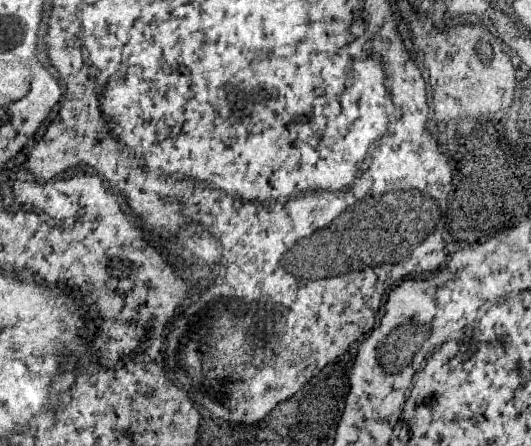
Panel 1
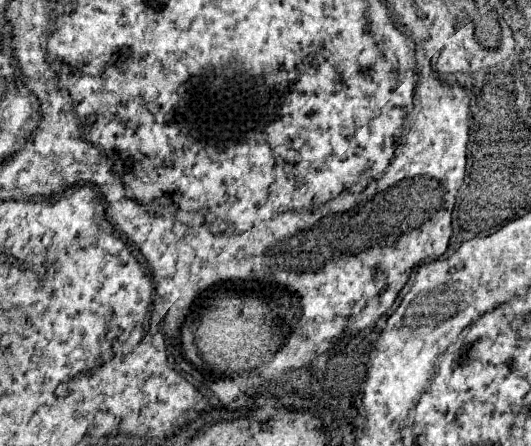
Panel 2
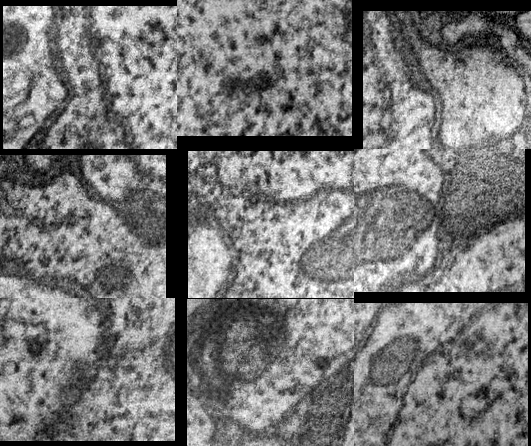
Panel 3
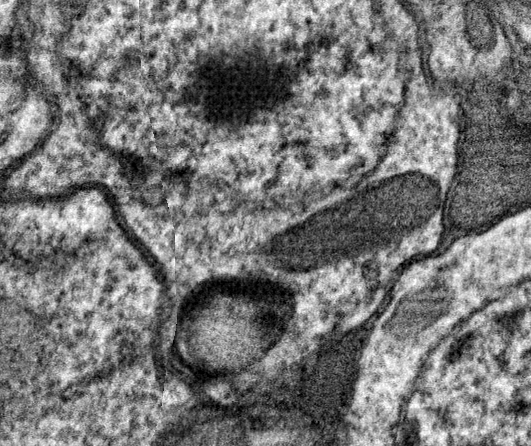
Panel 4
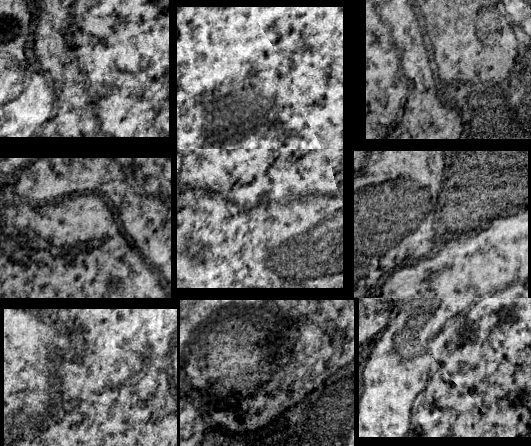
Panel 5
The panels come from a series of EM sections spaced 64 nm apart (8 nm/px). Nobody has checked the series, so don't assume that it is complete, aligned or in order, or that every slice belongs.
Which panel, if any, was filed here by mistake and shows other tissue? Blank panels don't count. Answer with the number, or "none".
none

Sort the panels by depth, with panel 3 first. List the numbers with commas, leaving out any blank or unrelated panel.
3, 1, 5, 4, 2

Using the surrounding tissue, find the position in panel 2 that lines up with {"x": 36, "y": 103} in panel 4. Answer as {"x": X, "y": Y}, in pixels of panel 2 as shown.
{"x": 27, "y": 100}

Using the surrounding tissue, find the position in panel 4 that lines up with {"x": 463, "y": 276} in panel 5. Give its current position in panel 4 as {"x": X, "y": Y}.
{"x": 472, "y": 272}

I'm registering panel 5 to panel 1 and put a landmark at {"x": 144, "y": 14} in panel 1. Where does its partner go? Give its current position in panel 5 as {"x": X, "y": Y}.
{"x": 141, "y": 12}

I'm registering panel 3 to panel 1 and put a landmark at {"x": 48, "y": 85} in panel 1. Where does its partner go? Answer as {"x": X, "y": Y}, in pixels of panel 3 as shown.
{"x": 50, "y": 90}

